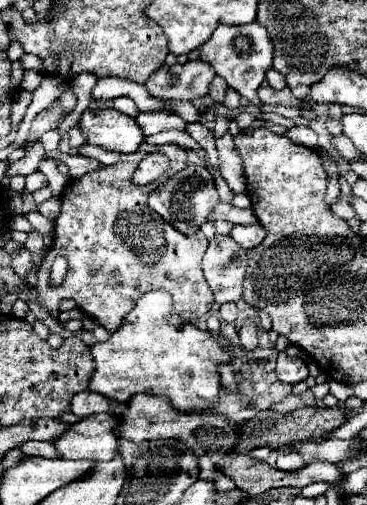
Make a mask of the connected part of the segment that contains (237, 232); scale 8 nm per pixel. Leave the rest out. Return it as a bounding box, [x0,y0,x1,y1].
[231,225,265,249]

